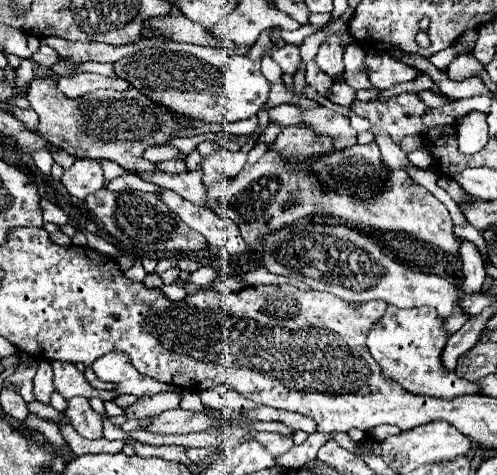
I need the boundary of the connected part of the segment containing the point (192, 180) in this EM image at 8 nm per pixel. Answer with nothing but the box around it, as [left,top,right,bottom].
[139,172,207,206]

